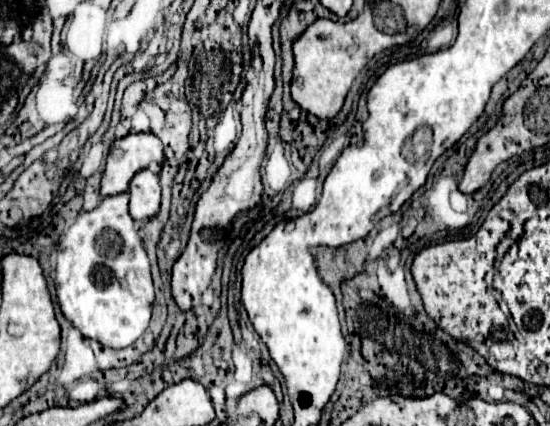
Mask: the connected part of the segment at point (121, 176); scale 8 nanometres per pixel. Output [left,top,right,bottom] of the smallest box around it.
[101,132,163,196]

